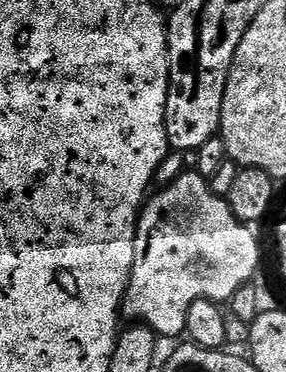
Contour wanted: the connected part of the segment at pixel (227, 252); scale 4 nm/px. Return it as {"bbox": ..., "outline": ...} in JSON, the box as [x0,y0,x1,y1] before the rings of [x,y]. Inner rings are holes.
{"bbox":[122,172,259,338],"outline":[[[180,172],[180,177],[172,183],[168,189],[163,189],[155,198],[148,200],[144,204],[139,220],[135,227],[135,262],[131,272],[131,281],[127,284],[127,293],[123,297],[122,316],[131,323],[142,323],[148,325],[160,338],[184,336],[187,327],[187,316],[189,307],[197,299],[209,299],[220,303],[230,302],[231,296],[252,280],[251,276],[259,269],[259,241],[255,238],[254,228],[248,227],[244,222],[238,221],[233,215],[233,211],[227,206],[226,200],[211,191],[208,178],[197,172]]]}

